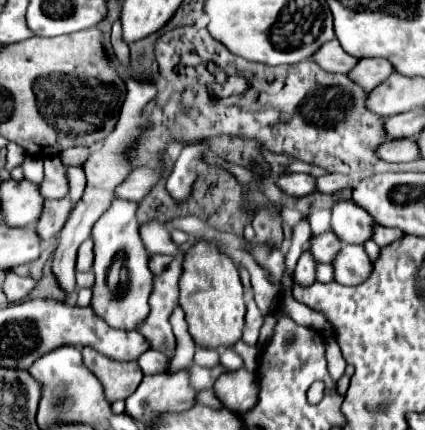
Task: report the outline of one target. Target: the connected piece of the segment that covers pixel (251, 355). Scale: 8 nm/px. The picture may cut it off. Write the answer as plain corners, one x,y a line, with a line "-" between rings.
238,343
236,347
230,347
232,351
236,351
242,359
244,359
244,365
250,369
250,371
256,371
256,367
258,367
258,357
260,357
260,351
256,349
256,347
250,347
250,345
246,345
246,343

